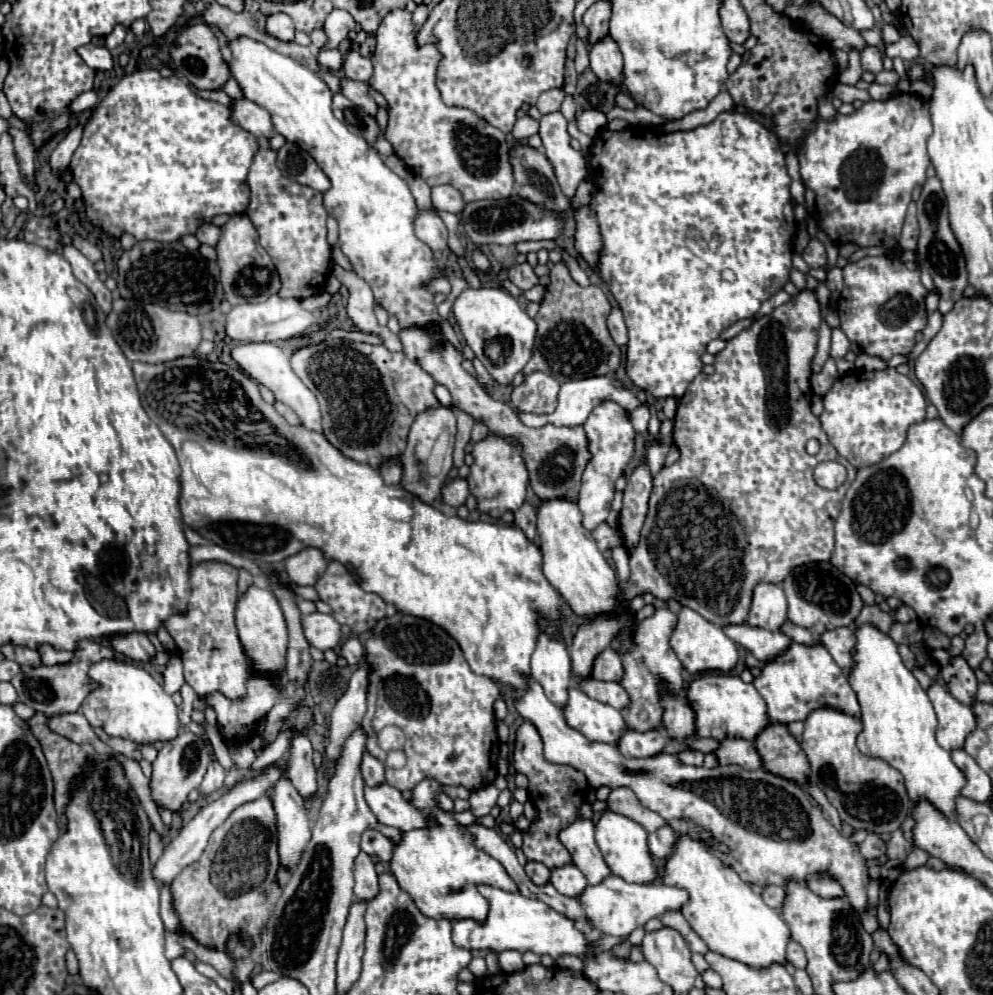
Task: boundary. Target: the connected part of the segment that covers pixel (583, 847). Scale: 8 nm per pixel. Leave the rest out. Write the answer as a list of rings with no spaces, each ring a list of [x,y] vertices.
[[[580,816],[576,822],[558,832],[558,840],[572,854],[574,864],[580,868],[580,872],[586,876],[590,884],[598,884],[602,882],[602,878],[610,874],[610,868],[606,866],[600,848],[594,840],[592,820]]]

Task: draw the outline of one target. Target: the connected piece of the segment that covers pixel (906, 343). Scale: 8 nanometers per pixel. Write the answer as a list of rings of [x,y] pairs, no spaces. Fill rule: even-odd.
[[[864,256],[844,266],[844,288],[838,300],[840,328],[850,342],[856,342],[866,354],[890,360],[894,354],[908,354],[914,348],[914,336],[926,328],[926,296],[928,290],[920,282],[920,264],[910,270],[902,260],[890,256]]]

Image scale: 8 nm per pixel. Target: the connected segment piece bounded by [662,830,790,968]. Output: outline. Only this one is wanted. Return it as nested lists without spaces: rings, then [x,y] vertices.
[[[702,830],[696,838],[676,832],[676,844],[668,856],[662,872],[666,886],[684,888],[688,892],[688,904],[680,908],[690,928],[708,944],[712,952],[734,958],[754,968],[768,966],[772,962],[786,964],[786,944],[790,942],[790,930],[780,918],[780,912],[766,906],[764,900],[714,852],[728,852],[712,832]]]

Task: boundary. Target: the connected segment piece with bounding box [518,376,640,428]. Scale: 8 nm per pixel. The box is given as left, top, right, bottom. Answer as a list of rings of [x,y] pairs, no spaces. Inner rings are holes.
[[[592,376],[592,378],[582,378],[582,380],[570,380],[566,384],[560,386],[560,394],[558,394],[558,406],[552,414],[526,414],[526,412],[518,413],[518,416],[524,426],[530,428],[542,428],[546,424],[554,424],[554,426],[580,426],[584,424],[584,420],[588,418],[588,414],[592,412],[592,408],[596,408],[596,404],[602,404],[604,400],[612,400],[616,404],[620,404],[622,408],[626,408],[628,412],[632,412],[640,402],[638,398],[634,398],[628,390],[620,388],[614,384],[612,376]]]

